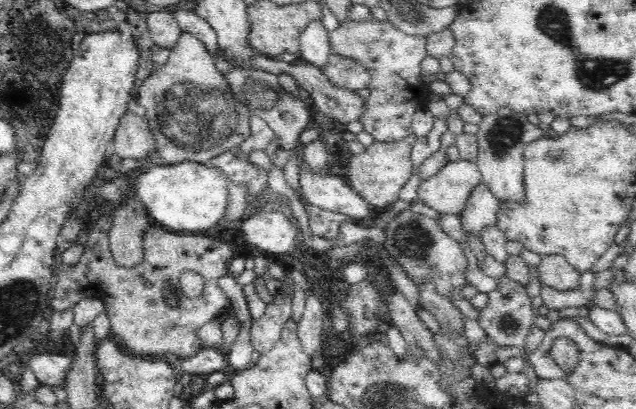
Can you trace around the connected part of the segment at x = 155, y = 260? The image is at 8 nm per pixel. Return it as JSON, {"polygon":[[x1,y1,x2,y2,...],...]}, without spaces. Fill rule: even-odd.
{"polygon":[[101,211,97,223,88,229,88,240,83,255,75,265,62,264,57,269,54,299,49,301,52,311,73,308,85,298,99,299,111,321,111,333,119,337,125,350,143,360,175,356,181,360,203,351,199,329,217,318,219,311,230,303,218,286,219,278,230,276,229,263,234,254,231,247,219,239,200,234,178,235,162,226,151,226,143,235,143,261,135,267,119,267,113,259,109,230,112,214],[194,271,201,274,205,287,201,297,190,299,180,288,181,273]]}

